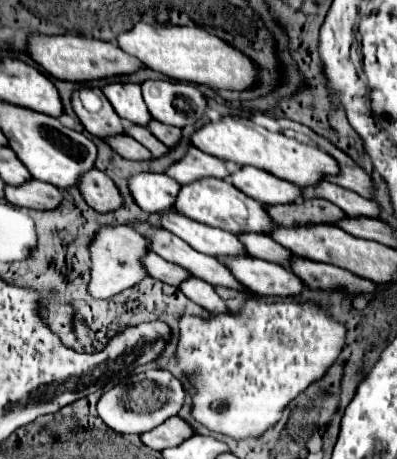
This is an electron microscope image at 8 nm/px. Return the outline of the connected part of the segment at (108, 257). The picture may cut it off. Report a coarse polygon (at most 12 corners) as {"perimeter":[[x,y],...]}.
{"perimeter":[[101,227],[89,293],[109,299],[147,277],[147,239]]}

